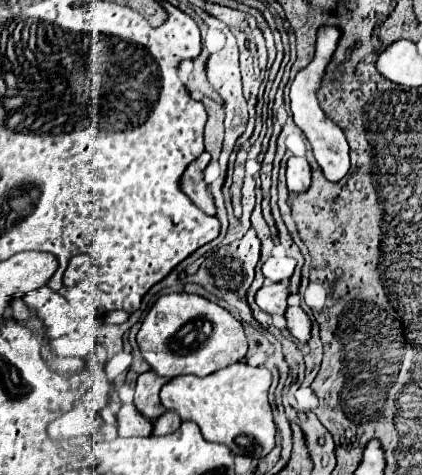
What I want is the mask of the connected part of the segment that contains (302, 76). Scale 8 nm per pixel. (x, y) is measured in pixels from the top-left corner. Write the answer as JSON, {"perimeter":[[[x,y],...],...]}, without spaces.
{"perimeter":[[[319,26],[317,32],[317,46],[315,46],[315,58],[295,76],[293,84],[291,84],[291,112],[293,112],[293,122],[303,130],[303,134],[307,136],[307,140],[313,146],[313,154],[315,160],[319,162],[323,174],[327,180],[331,182],[339,182],[347,170],[349,170],[349,146],[345,140],[345,134],[341,132],[341,128],[331,122],[323,110],[319,108],[317,102],[317,90],[321,86],[323,74],[331,62],[331,56],[337,48],[337,40],[339,40],[339,30],[335,26]]]}

